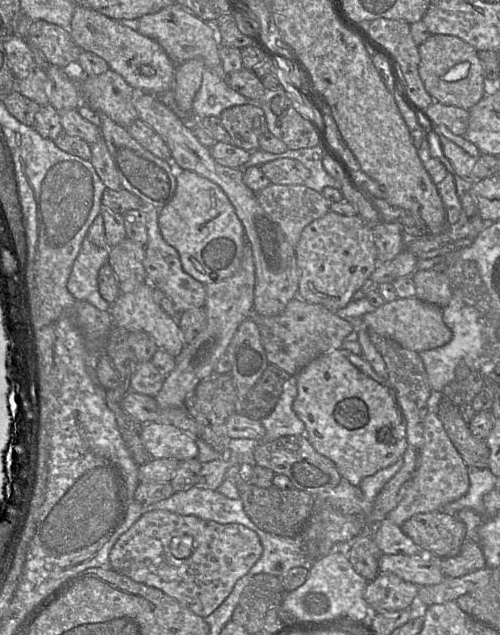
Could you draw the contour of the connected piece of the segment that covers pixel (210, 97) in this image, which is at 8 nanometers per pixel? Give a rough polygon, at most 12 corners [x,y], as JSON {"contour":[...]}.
{"contour":[[206,69],[193,102],[201,120],[255,103],[230,88],[220,69]]}

